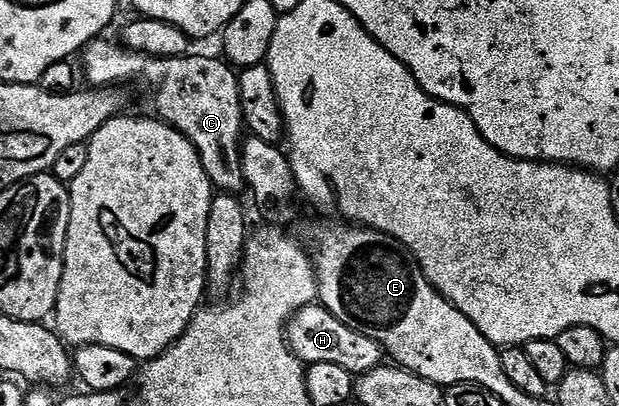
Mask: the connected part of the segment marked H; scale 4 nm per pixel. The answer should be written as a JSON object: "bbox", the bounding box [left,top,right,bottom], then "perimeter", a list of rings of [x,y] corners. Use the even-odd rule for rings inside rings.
{"bbox":[287,303,387,375],"perimeter":[[[320,303],[300,309],[289,320],[287,336],[293,354],[304,361],[306,366],[315,363],[336,363],[338,367],[343,367],[354,375],[360,375],[380,368],[387,357],[385,350],[379,343],[375,343],[375,339],[363,335],[360,329],[347,327],[347,323],[335,319],[335,315],[331,315],[331,311]]]}

